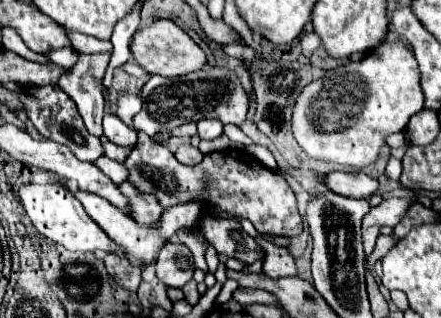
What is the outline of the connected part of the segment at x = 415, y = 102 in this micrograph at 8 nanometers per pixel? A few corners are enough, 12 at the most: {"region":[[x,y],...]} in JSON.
{"region":[[384,42],[300,90],[292,134],[366,168],[424,108],[414,54]]}

